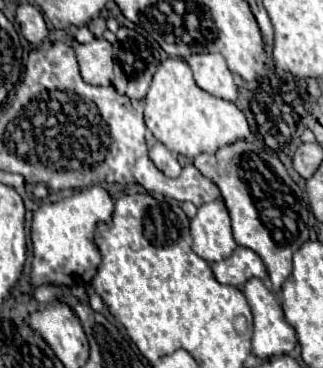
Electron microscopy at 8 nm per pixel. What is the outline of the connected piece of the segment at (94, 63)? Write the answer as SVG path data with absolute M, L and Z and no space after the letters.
M96 38L88 44L76 44L74 48L84 82L92 86L110 86L114 80L112 44L104 38Z

